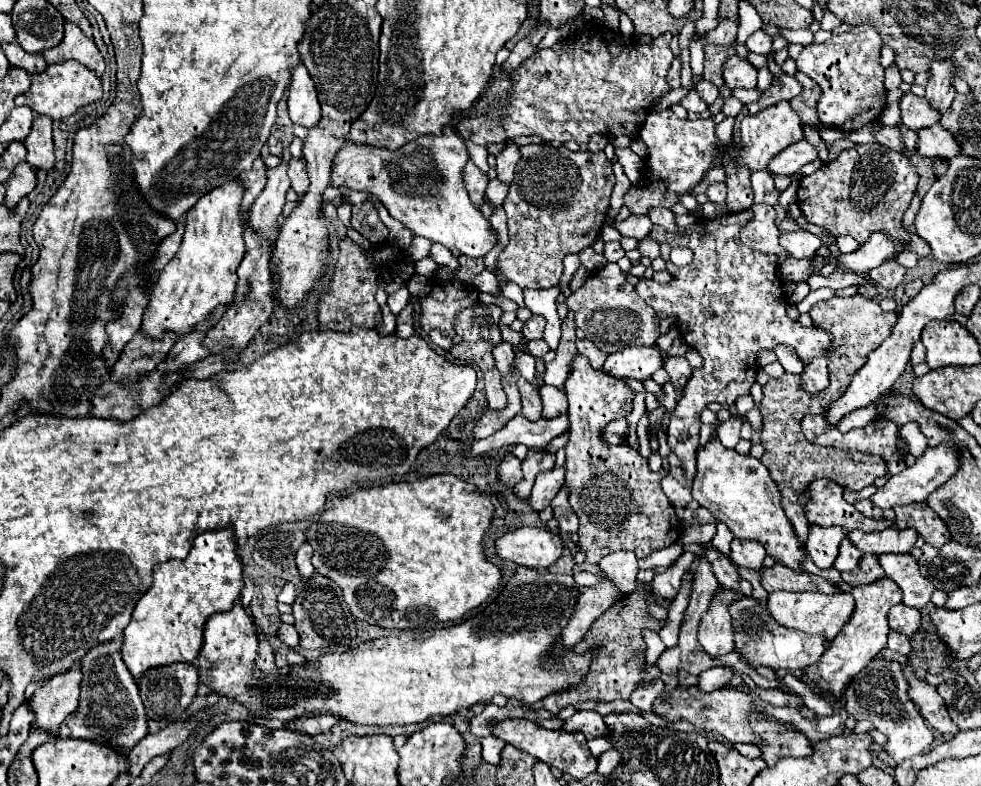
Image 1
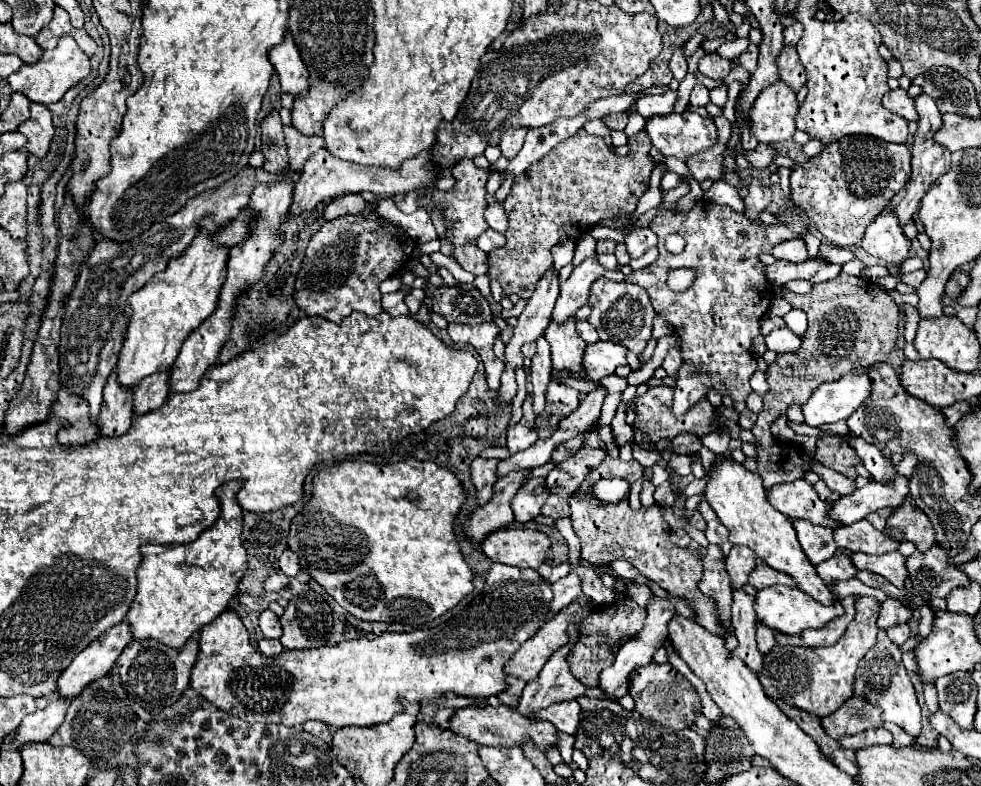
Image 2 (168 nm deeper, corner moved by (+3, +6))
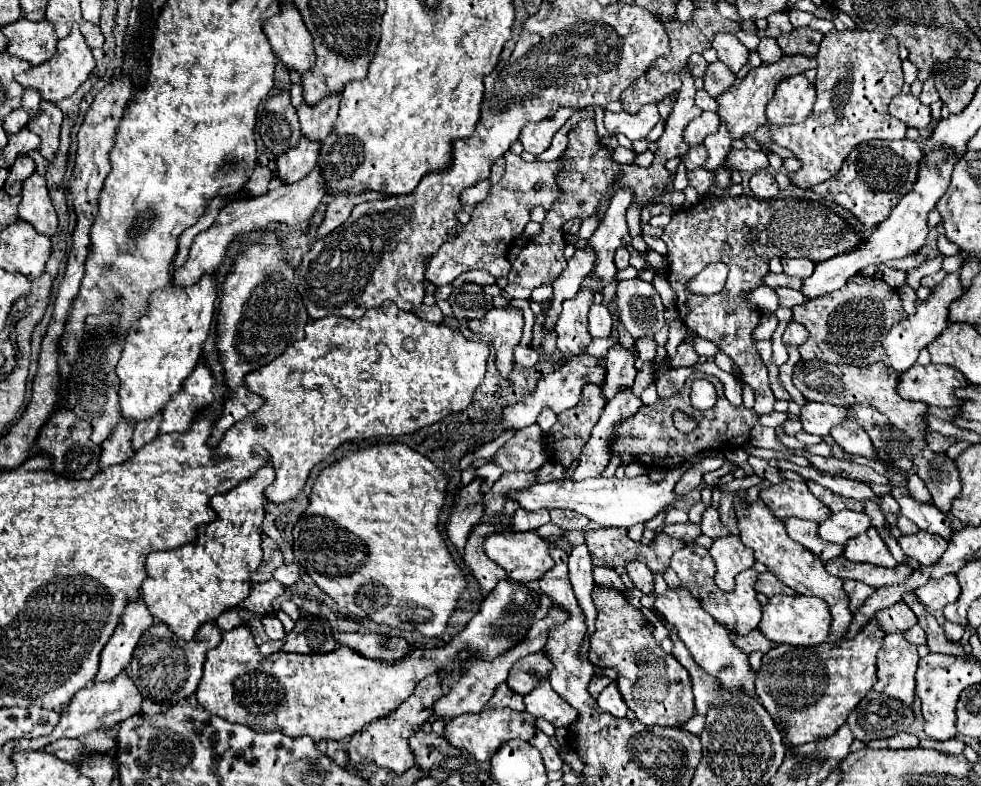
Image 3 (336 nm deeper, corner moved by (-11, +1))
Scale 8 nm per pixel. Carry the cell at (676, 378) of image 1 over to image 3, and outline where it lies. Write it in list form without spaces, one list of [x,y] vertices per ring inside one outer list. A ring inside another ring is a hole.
[[[680,343],[678,351],[672,359],[672,367],[692,367],[698,363],[698,353],[692,349],[690,343]]]

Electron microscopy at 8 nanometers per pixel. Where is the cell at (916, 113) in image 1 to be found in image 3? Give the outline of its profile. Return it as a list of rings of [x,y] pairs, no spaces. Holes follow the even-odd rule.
[[[898,95],[892,99],[890,103],[890,113],[900,119],[902,123],[906,123],[908,127],[916,127],[916,129],[924,129],[932,117],[930,117],[930,107],[922,105],[918,97],[914,95]]]

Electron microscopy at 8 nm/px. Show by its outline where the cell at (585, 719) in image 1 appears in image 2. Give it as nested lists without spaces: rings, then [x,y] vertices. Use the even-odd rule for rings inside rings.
[[[564,700],[556,702],[548,708],[540,708],[534,712],[538,720],[546,720],[554,724],[556,730],[566,734],[576,734],[576,726],[580,724],[580,706],[576,700]]]

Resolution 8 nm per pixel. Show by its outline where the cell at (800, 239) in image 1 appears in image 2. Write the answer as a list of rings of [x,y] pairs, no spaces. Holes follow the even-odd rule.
[[[788,240],[780,246],[774,246],[774,250],[770,252],[776,260],[788,260],[788,262],[804,262],[808,260],[808,250],[804,240]]]

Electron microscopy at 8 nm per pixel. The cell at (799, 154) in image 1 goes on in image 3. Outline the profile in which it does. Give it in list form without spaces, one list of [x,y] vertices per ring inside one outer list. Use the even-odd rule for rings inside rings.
[[[732,149],[726,157],[726,161],[738,169],[738,171],[746,171],[746,173],[754,173],[754,171],[762,171],[768,169],[768,157],[762,151],[752,151],[752,149],[742,149],[736,151]]]

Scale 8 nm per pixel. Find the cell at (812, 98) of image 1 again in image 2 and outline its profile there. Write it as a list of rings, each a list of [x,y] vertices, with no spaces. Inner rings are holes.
[[[784,48],[780,52],[780,56],[776,58],[776,64],[778,64],[778,72],[780,72],[780,78],[788,84],[788,86],[794,86],[794,90],[798,92],[804,84],[806,84],[806,78],[804,78],[804,68],[798,60],[798,54],[796,50],[792,48]]]

